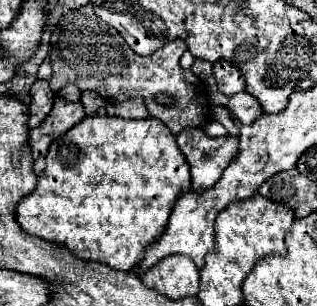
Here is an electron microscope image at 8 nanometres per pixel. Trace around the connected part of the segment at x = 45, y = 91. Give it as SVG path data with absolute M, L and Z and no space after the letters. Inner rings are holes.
M37 80L31 88L31 116L29 116L29 128L35 128L39 126L47 114L51 112L53 108L53 98L55 98L55 92L49 88L49 82L47 80Z

